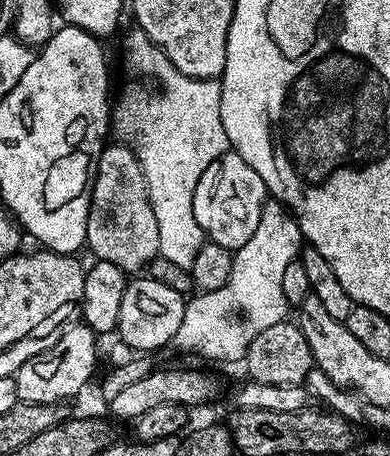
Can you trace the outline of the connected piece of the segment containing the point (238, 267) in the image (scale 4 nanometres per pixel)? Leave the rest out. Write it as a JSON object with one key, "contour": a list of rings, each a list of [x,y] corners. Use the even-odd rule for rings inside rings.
{"contour":[[[267,200],[251,240],[247,240],[247,244],[234,253],[231,280],[227,280],[223,288],[208,291],[204,295],[207,313],[222,310],[225,314],[243,314],[245,326],[238,330],[193,330],[193,310],[187,308],[183,312],[183,324],[179,324],[179,332],[175,332],[172,345],[189,354],[210,358],[213,362],[240,363],[251,340],[255,340],[263,328],[271,328],[271,324],[286,321],[288,314],[285,313],[290,313],[291,307],[287,296],[283,296],[283,272],[287,264],[298,261],[302,249],[303,239],[296,218],[280,202]]]}

